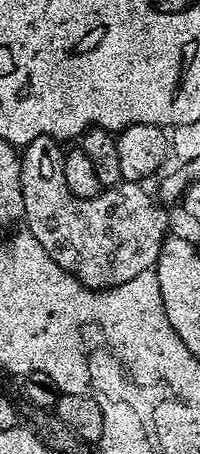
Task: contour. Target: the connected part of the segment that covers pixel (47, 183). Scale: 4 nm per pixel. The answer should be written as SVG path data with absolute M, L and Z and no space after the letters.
M56 137L31 139L31 143L24 146L21 159L25 208L23 225L27 232L39 239L39 243L43 243L43 251L47 251L47 255L51 255L55 263L59 263L73 277L78 277L88 289L110 289L127 283L127 279L135 279L135 275L143 271L153 269L170 232L166 206L158 203L155 197L153 202L153 197L144 189L144 184L125 180L118 185L102 188L95 199L79 199L71 195L71 191L67 191L67 179L63 179L64 158L65 149Z

